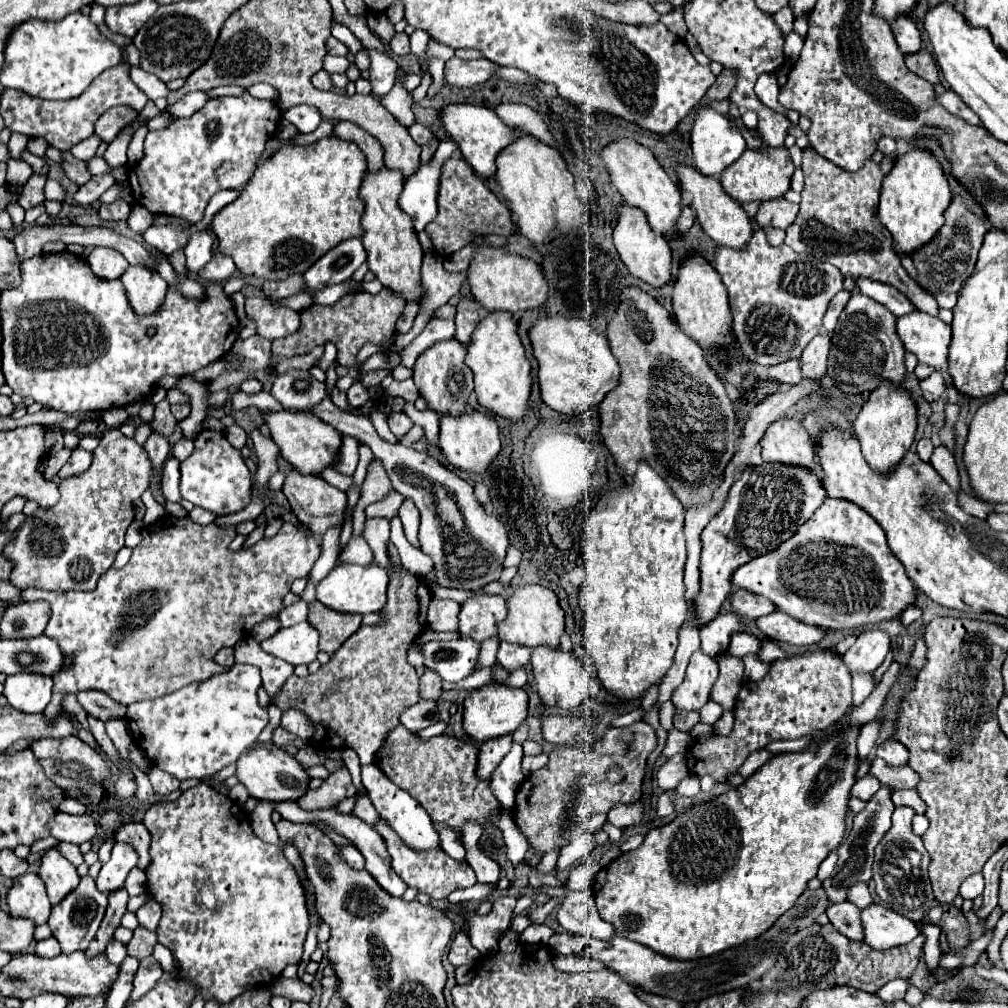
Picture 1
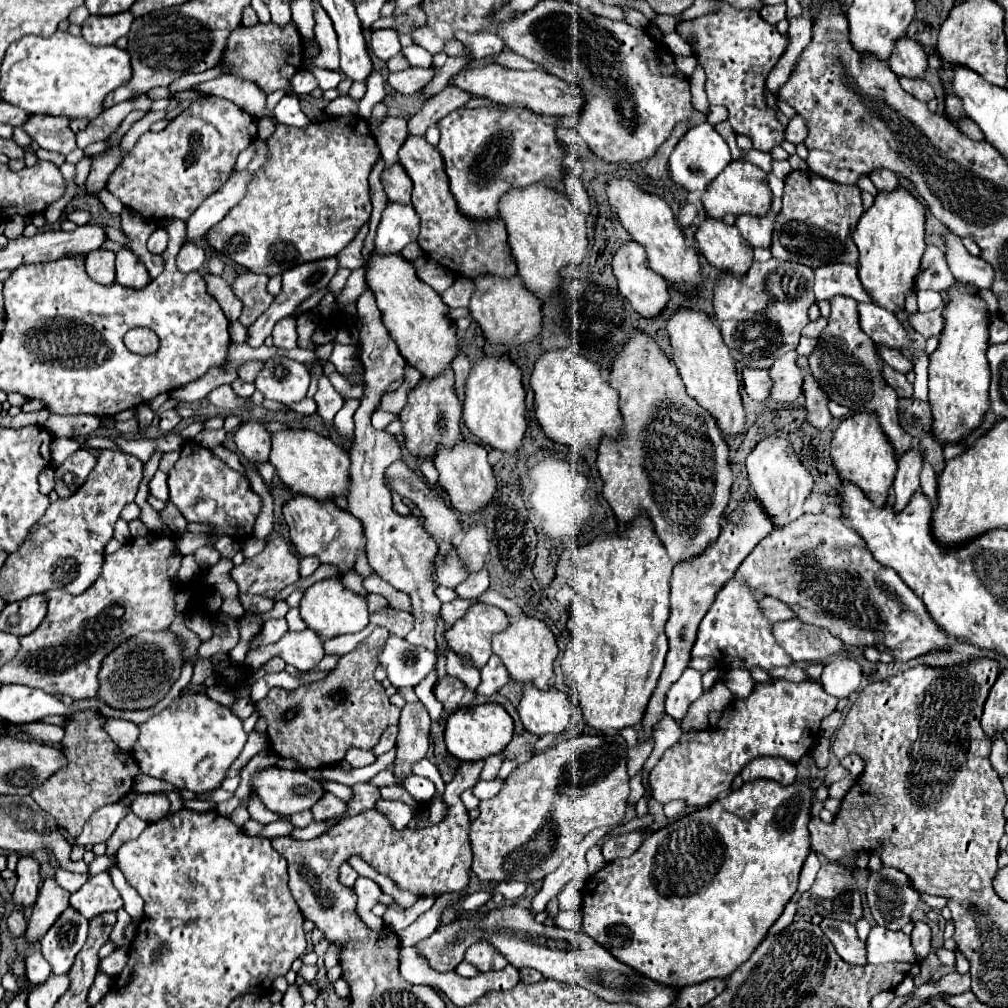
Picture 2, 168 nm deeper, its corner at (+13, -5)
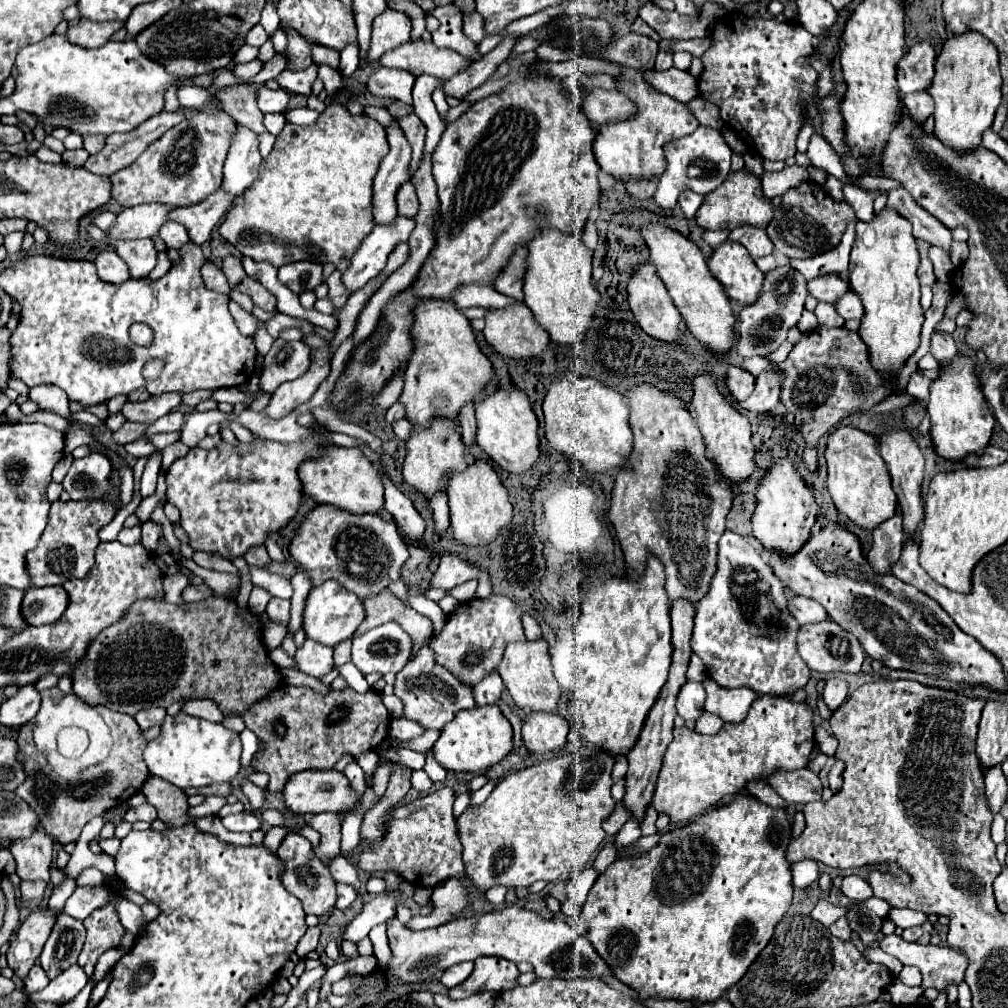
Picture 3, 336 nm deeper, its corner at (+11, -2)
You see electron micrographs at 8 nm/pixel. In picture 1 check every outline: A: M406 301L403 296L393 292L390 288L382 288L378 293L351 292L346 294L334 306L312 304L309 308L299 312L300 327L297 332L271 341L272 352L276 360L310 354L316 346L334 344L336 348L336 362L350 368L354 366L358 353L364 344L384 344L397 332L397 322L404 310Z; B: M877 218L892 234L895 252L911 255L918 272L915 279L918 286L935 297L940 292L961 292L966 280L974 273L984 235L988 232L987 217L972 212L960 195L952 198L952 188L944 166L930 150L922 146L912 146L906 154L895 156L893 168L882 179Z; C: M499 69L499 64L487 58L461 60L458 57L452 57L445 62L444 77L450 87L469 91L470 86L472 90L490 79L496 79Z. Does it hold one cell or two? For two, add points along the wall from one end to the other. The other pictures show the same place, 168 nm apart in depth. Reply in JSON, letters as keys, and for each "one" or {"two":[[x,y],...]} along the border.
{"A":"one","B":{"two":[[952,198],[943,214],[944,220],[942,225],[912,255]]},"C":"one"}

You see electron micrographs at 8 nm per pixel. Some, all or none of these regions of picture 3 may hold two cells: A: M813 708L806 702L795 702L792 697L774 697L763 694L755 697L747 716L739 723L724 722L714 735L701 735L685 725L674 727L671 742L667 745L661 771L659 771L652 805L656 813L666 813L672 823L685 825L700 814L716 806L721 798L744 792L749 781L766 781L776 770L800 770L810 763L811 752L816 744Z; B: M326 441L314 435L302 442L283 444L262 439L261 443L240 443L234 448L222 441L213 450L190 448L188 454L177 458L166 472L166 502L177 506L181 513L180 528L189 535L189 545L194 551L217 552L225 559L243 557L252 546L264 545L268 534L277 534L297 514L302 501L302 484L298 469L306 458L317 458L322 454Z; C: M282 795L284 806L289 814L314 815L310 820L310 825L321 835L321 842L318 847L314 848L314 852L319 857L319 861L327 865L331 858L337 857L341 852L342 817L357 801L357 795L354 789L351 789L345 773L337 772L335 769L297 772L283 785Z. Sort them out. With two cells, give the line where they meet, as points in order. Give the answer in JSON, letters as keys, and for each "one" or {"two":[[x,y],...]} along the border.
{"A":"one","B":"one","C":{"two":[[314,815],[322,812],[338,812],[342,816]]}}

